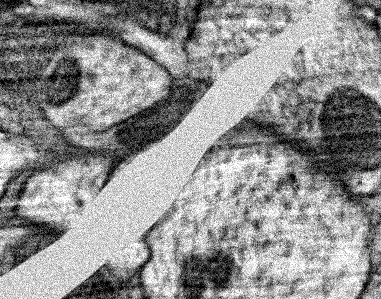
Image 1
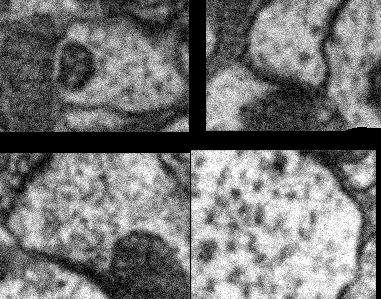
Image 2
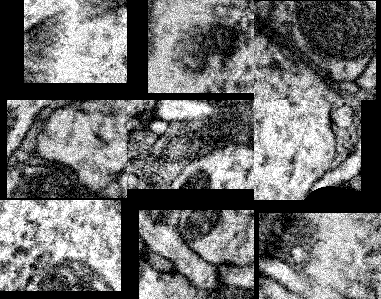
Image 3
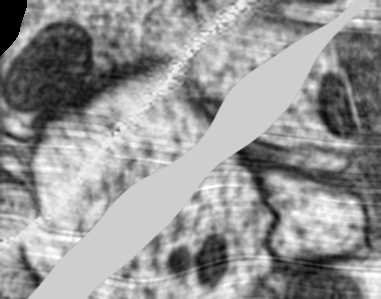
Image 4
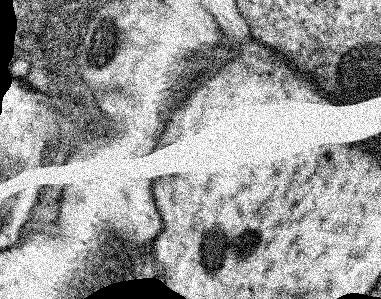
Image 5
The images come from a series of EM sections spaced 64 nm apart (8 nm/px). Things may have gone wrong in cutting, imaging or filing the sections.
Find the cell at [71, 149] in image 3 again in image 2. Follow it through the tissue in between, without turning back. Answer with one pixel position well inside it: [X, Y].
[287, 37]

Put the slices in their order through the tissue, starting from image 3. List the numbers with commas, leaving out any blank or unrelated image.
3, 1, 5, 4, 2

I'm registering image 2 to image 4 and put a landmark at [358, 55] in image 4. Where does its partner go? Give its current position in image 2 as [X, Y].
[45, 31]

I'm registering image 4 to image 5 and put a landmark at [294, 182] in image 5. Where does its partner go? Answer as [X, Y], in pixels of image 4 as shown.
[126, 161]

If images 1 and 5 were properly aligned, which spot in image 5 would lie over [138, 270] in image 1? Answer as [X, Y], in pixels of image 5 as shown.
[149, 245]

